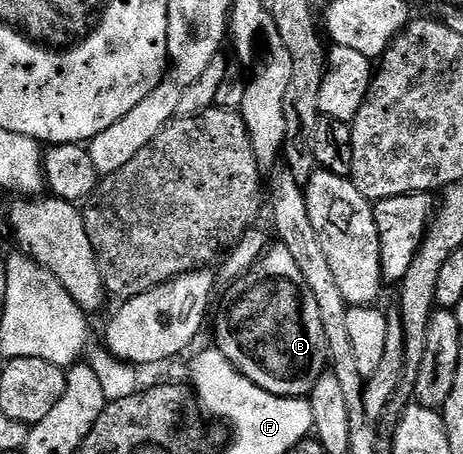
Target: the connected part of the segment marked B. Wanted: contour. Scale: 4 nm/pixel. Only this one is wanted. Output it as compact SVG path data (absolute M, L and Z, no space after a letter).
M273 245L262 257L260 262L254 264L254 268L250 268L248 274L243 274L238 281L231 283L227 287L228 290L224 294L224 299L220 302L220 311L215 311L214 322L216 318L216 342L215 349L226 356L226 360L230 360L230 364L234 364L234 368L242 376L246 376L254 384L258 384L258 388L262 388L271 394L277 394L279 398L308 398L311 395L314 384L318 384L318 380L329 369L328 361L328 337L326 336L326 328L322 328L322 316L318 312L318 300L314 300L314 292L310 292L310 284L306 284L306 279L302 277L302 271L298 268L298 264L294 264L294 259L290 257L290 252L286 252L286 248L282 245Z

